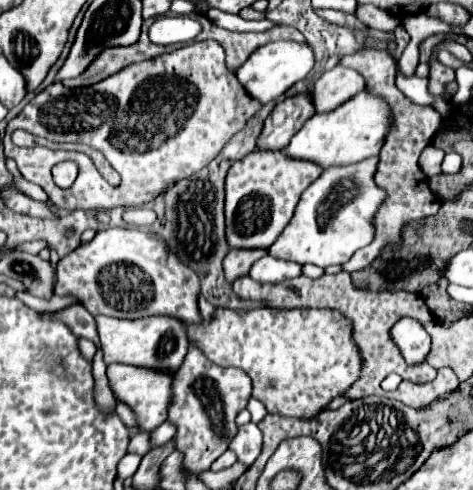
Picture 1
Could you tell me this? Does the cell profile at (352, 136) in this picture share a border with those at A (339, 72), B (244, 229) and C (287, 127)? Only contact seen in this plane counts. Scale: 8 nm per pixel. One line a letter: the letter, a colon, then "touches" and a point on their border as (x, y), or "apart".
A: touches (341, 103)
B: touches (302, 159)
C: touches (298, 131)

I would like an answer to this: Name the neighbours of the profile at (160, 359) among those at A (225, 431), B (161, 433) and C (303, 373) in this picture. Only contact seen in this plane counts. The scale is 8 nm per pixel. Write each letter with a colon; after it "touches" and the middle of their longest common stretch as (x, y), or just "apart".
A: touches (184, 357)
B: apart
C: touches (187, 336)

